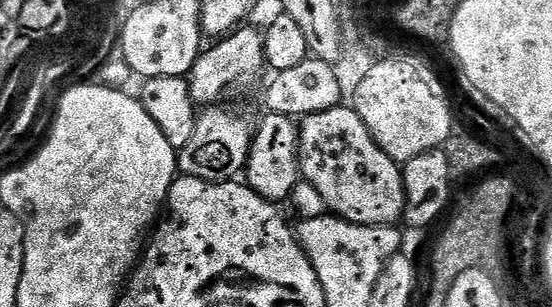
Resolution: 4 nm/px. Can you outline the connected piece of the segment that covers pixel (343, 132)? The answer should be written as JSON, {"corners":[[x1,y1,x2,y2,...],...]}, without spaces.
{"corners":[[340,106,302,117,299,124,299,170,302,179,308,180,325,198,328,213,351,224,368,224,374,228,395,226,403,220,403,211,407,205,407,195,403,185,403,170,385,150,373,142,373,134,361,122,354,107]]}

